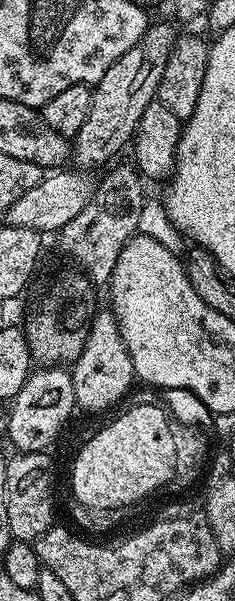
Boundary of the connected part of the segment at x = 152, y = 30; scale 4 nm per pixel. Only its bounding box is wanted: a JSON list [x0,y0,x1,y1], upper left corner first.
[73,21,177,171]

